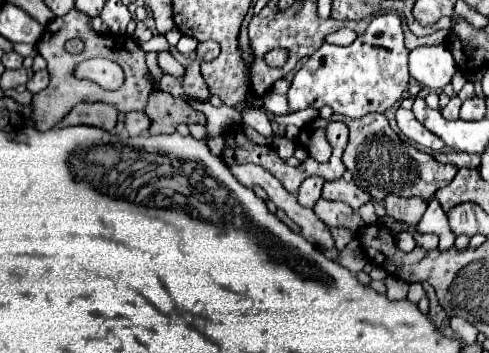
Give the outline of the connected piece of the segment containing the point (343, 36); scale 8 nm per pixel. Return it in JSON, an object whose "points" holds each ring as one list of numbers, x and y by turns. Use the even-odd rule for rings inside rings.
{"points":[[348,28,338,30,338,32,332,32,332,34,326,38,326,42,336,44,336,46,348,46,348,44,352,44,354,40,356,40,356,34,354,34,352,30,348,30]]}

